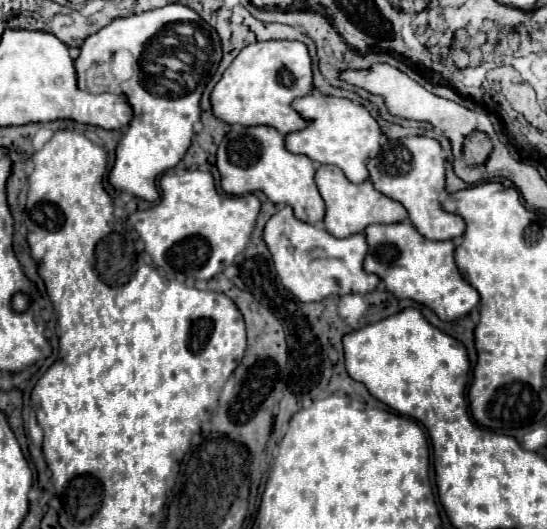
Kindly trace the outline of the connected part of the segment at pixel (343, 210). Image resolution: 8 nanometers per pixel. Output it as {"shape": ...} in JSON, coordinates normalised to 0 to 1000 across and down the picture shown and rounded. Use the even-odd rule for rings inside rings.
{"shape":[[[583,312],[576,327],[576,346],[598,388],[590,422],[594,422],[594,433],[609,448],[642,448],[645,440],[664,440],[667,429],[682,422],[715,425],[715,422],[733,422],[744,414],[744,395],[729,380],[718,380],[707,369],[693,365],[678,342],[664,342],[656,350],[642,346],[631,335],[631,327],[623,327],[623,319],[616,319],[612,312]]]}

